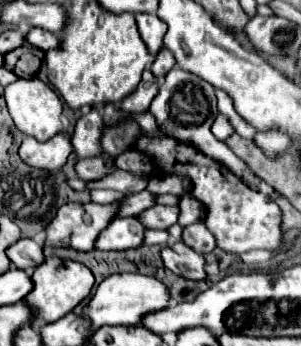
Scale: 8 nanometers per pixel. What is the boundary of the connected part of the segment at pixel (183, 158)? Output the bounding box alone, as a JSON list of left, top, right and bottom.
[136,133,282,255]

